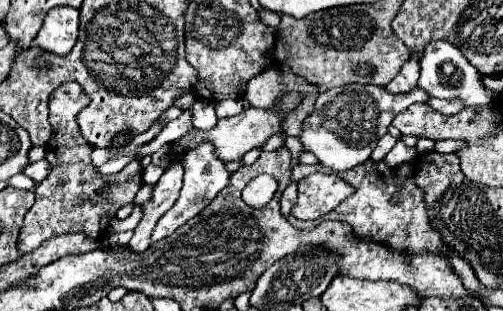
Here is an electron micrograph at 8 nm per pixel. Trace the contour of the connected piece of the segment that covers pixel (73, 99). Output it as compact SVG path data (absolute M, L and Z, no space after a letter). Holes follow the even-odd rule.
M66 82L58 86L50 96L50 124L54 128L54 140L50 140L50 144L46 146L46 160L50 162L52 170L48 178L40 182L34 190L36 202L26 214L26 220L18 238L18 250L22 254L36 250L42 242L58 234L84 232L90 240L96 240L108 230L108 224L114 212L120 206L132 202L138 188L142 186L140 160L130 162L122 172L114 176L102 176L96 172L96 168L90 162L92 148L82 138L80 126L76 120L76 116L80 114L80 110L86 108L86 104L90 104L90 98L82 90L82 86L78 86L76 82ZM106 182L112 182L112 184L110 184L108 196L102 198L96 194L96 190L104 186Z

